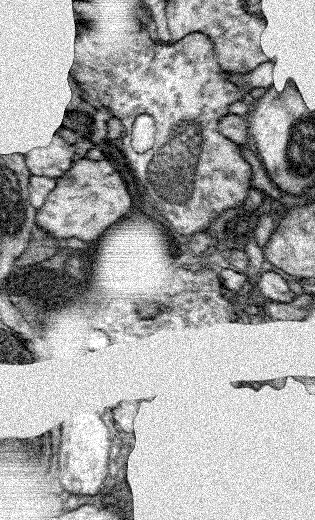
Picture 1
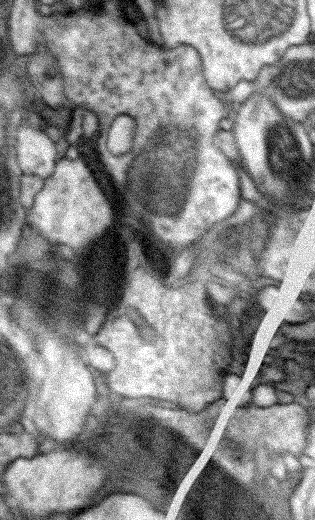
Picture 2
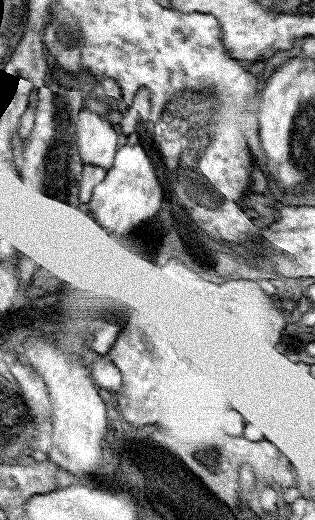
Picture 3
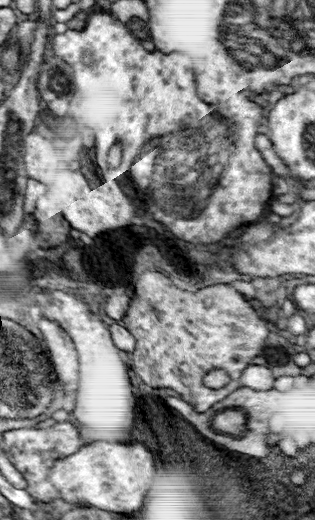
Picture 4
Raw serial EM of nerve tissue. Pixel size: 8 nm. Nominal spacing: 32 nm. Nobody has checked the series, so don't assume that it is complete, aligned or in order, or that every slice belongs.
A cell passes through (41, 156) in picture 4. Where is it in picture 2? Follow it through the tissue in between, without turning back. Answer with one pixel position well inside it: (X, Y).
(36, 155)

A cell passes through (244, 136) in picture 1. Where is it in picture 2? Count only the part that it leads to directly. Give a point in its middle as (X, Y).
(226, 141)

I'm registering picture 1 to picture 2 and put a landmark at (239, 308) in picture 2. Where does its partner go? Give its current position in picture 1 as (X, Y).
(246, 292)

